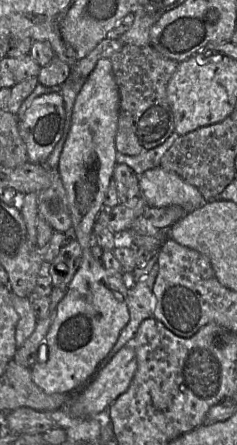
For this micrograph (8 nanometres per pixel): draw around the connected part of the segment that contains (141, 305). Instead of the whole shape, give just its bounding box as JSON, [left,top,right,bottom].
[108,262,159,356]

